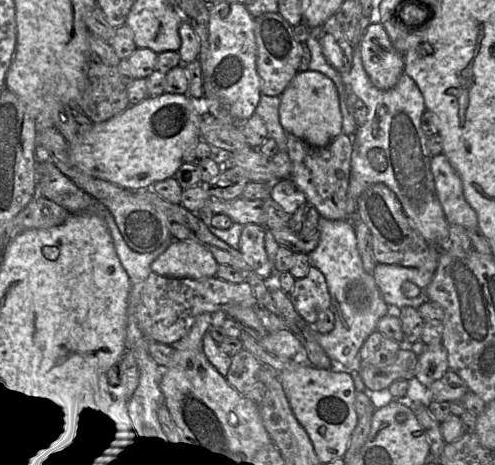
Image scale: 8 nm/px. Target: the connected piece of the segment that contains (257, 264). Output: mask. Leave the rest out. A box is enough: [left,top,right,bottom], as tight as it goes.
[239,224,272,281]

